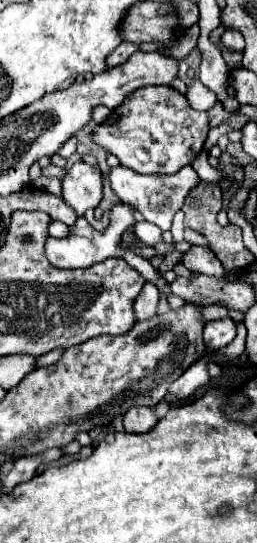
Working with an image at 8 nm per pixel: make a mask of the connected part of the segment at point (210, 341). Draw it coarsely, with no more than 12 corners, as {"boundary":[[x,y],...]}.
{"boundary":[[230,317],[204,325],[208,351],[226,347],[236,337]]}

